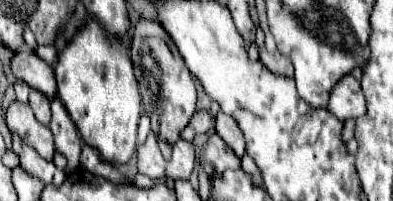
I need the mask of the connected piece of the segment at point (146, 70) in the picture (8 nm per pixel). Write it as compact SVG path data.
M139 18L139 22L135 24L135 34L131 40L131 60L135 66L135 78L139 82L143 108L151 116L151 130L161 140L173 144L179 138L179 132L195 114L197 90L193 84L193 74L187 70L175 42L171 42L171 36L163 28L163 24L147 18Z

